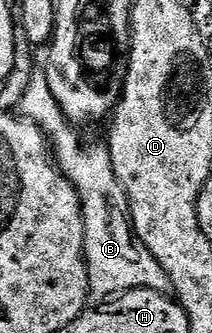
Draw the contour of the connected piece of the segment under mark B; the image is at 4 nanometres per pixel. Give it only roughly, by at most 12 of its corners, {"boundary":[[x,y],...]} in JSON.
{"boundary":[[44,71],[19,105],[81,199],[90,283],[172,293],[133,233],[108,147],[84,144]]}

